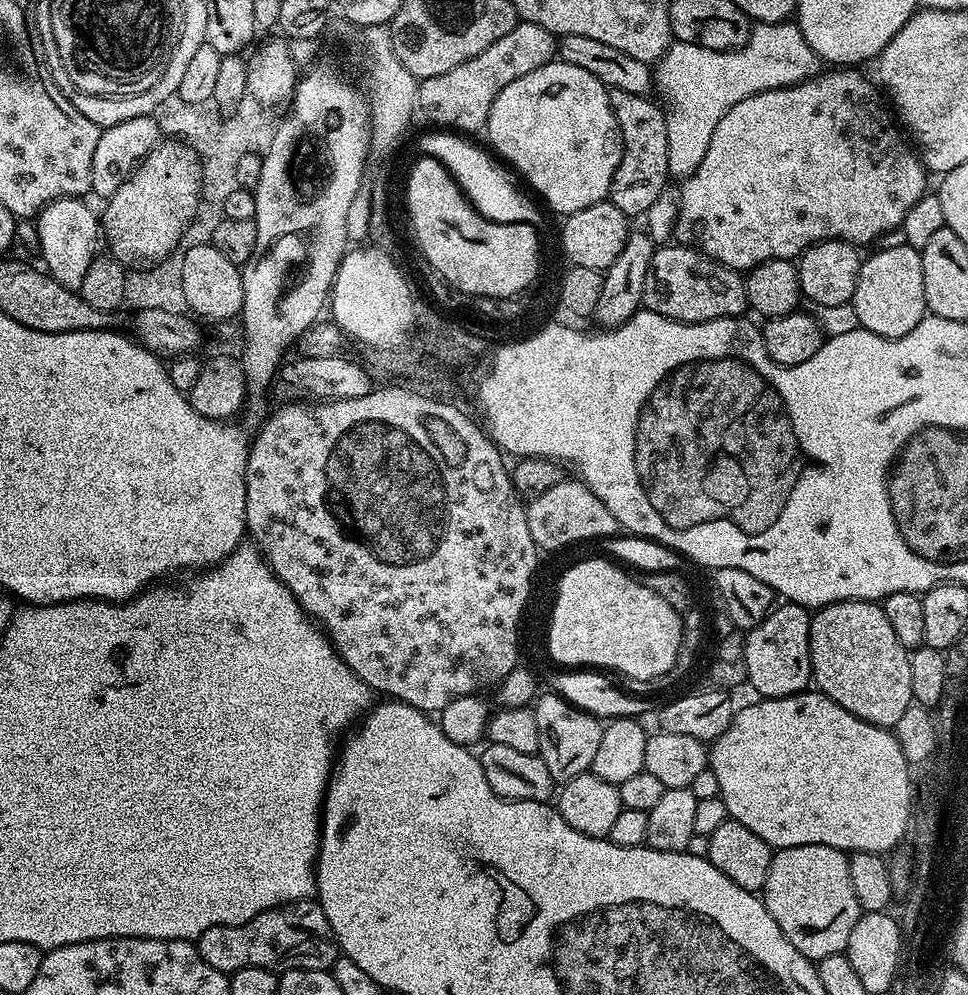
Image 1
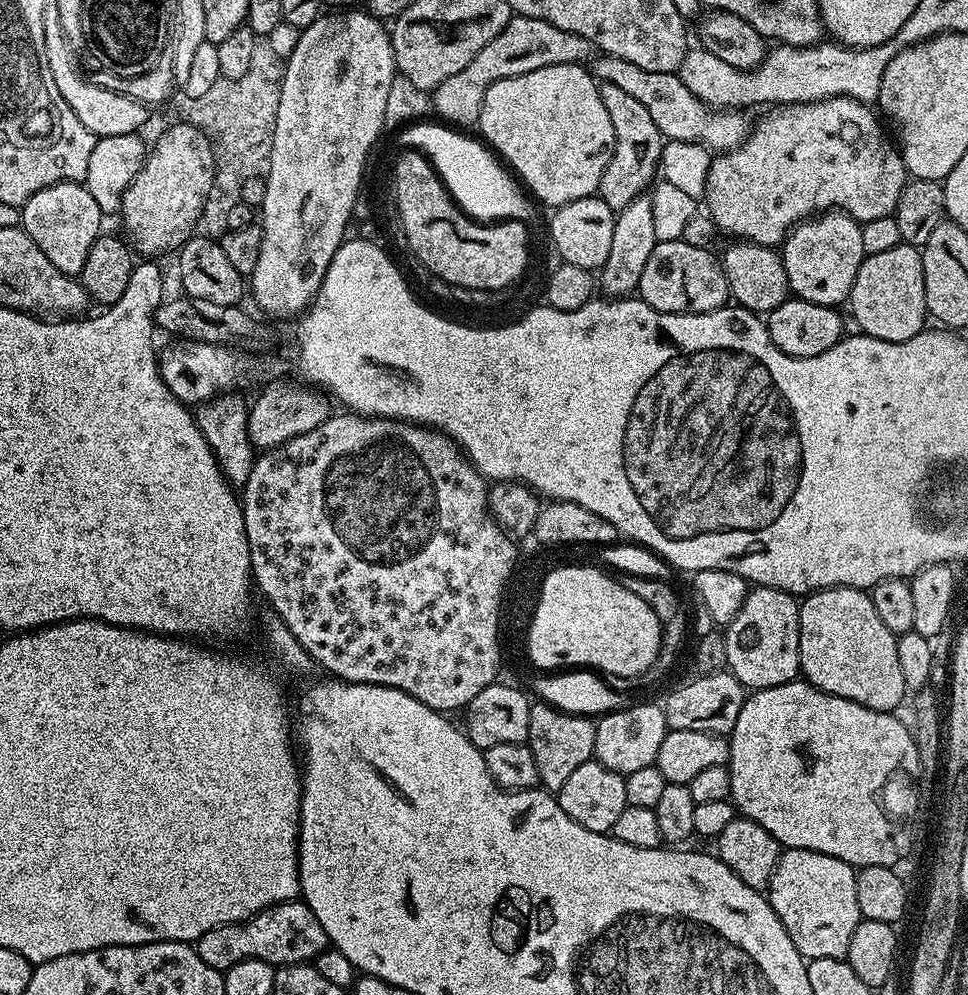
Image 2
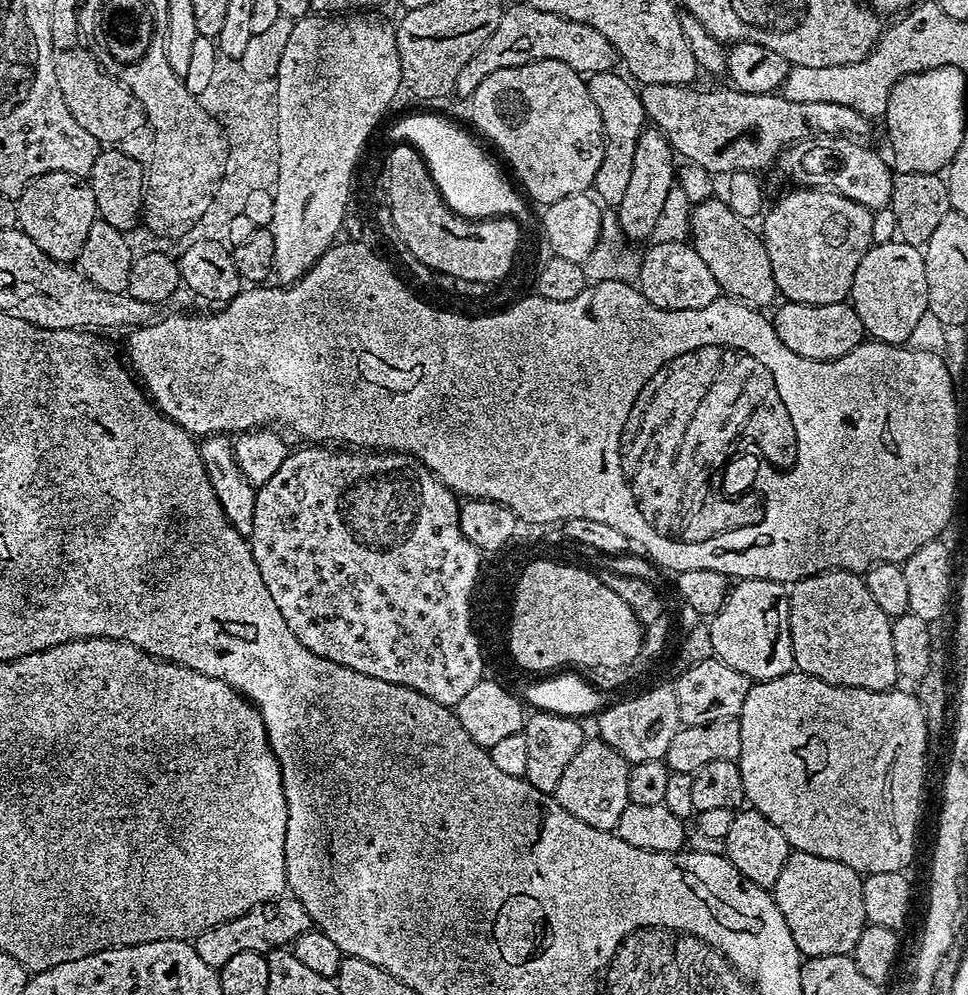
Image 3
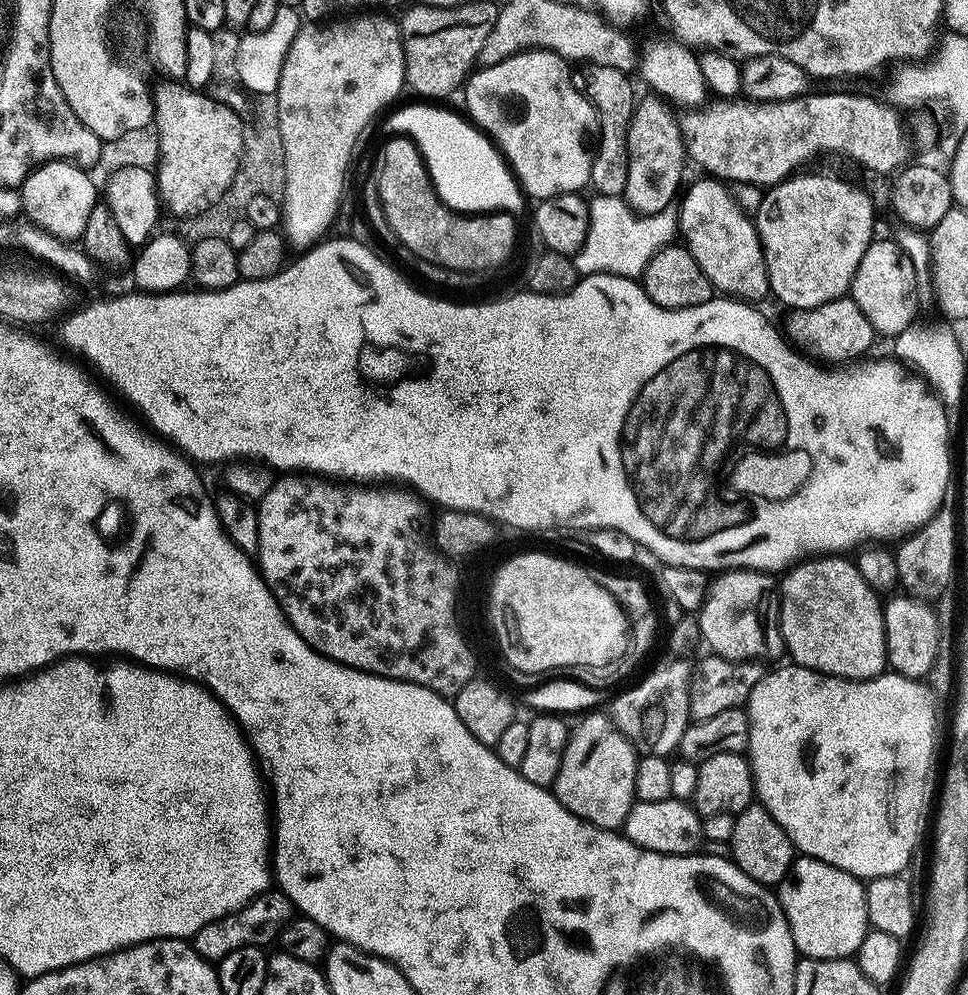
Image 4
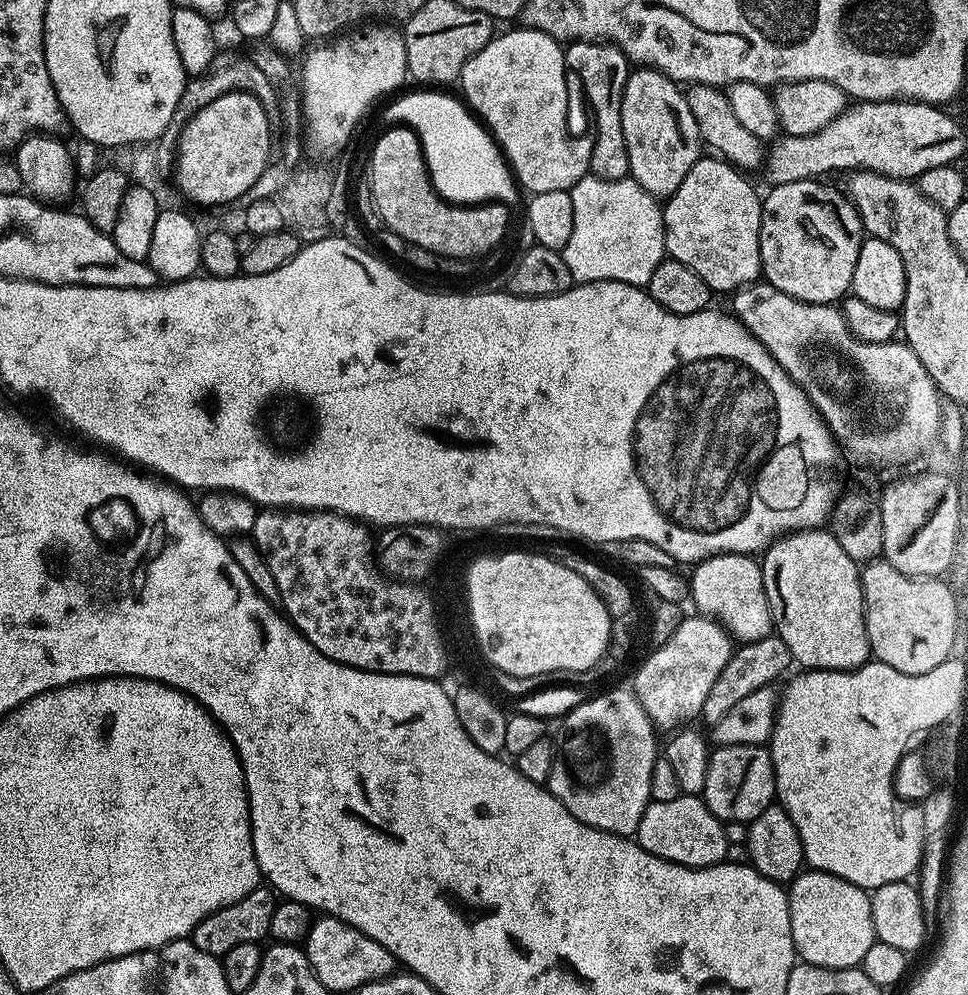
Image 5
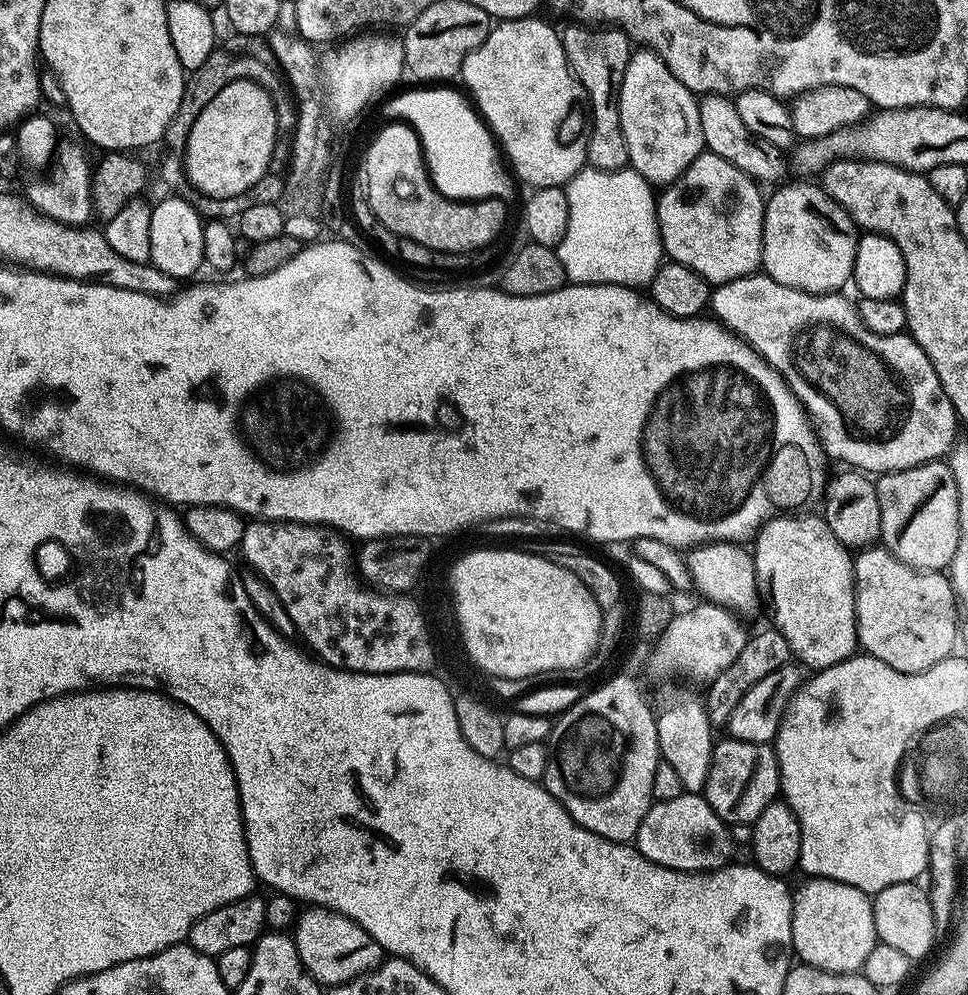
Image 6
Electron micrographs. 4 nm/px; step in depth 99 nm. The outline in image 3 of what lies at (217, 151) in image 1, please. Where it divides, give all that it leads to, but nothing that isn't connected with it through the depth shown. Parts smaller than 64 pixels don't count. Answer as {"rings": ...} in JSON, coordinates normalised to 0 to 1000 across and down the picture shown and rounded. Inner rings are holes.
{"rings":[[[227,56],[225,59],[224,65],[221,66],[220,77],[220,81],[205,97],[207,106],[214,114],[226,121],[237,134],[248,132],[248,137],[242,137],[241,134],[236,137],[236,157],[229,183],[222,192],[222,199],[217,201],[212,215],[189,237],[189,242],[193,246],[207,242],[225,242],[227,244],[235,242],[239,222],[252,213],[259,192],[269,190],[280,192],[284,188],[287,175],[287,109],[284,81],[256,76],[249,61],[240,60],[233,56]]]}

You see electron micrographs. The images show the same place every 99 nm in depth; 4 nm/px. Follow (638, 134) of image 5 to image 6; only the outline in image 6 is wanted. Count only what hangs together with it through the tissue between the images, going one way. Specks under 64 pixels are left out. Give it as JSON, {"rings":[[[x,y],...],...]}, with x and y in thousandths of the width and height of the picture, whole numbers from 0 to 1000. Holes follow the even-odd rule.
{"rings":[[[669,46],[654,51],[647,66],[640,91],[640,122],[650,166],[675,187],[695,185],[728,152],[722,99]]]}

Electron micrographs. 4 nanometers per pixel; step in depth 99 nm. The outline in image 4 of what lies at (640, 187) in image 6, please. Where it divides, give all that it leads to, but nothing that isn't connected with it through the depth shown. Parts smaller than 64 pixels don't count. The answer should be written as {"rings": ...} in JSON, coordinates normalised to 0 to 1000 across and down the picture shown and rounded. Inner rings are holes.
{"rings":[[[619,195],[611,198],[607,207],[607,230],[601,247],[595,252],[593,264],[596,274],[613,277],[629,273],[635,277],[664,278],[667,267],[680,251],[689,249],[700,237],[700,213],[697,208],[677,213],[674,217],[662,217],[648,203],[642,204],[632,221],[633,198]],[[632,237],[636,246],[632,249]]]}

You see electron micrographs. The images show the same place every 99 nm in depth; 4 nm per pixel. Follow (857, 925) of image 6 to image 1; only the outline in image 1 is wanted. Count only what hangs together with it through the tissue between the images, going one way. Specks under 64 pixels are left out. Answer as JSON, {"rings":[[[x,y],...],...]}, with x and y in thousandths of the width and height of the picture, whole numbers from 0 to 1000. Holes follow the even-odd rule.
{"rings":[[[848,848],[805,853],[795,866],[787,904],[808,939],[840,967],[872,957],[878,947],[878,935],[890,920],[886,898],[882,898],[878,887],[876,860],[869,853]]]}

